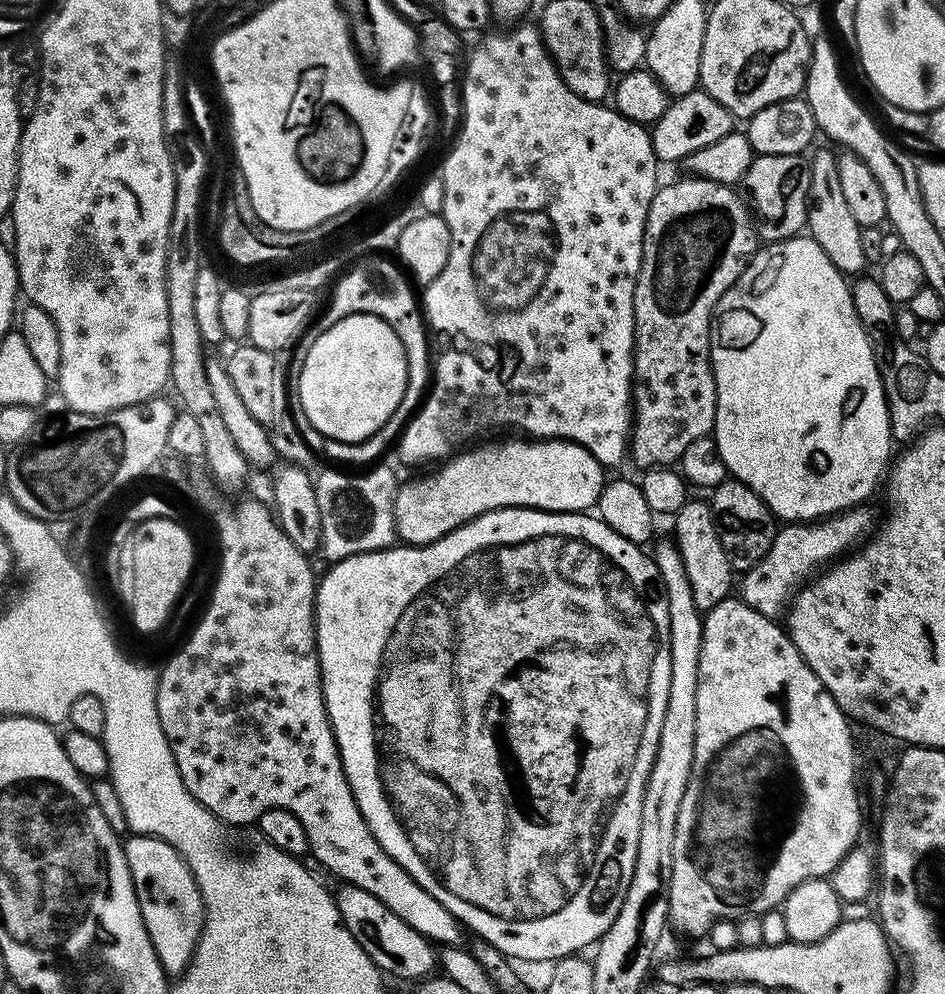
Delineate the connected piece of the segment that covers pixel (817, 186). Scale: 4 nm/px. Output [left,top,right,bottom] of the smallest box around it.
[806,152,868,274]

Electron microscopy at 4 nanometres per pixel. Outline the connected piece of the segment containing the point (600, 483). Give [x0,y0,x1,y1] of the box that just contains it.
[394,439,606,546]

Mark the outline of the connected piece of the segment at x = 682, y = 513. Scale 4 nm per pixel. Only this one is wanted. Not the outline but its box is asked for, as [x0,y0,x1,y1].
[674,498,734,614]

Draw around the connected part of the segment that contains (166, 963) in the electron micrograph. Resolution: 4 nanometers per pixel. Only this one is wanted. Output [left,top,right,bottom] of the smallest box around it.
[123,834,204,978]

